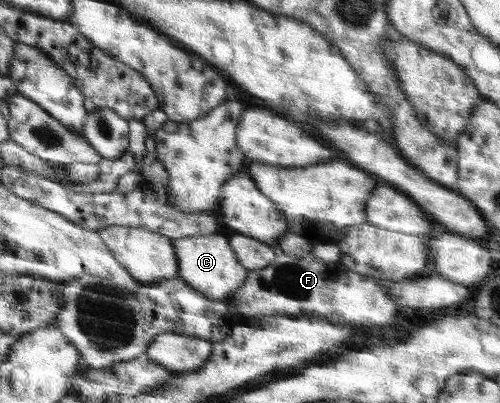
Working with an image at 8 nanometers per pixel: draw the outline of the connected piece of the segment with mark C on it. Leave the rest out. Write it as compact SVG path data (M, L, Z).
M223 235L172 239L172 243L177 251L179 265L179 274L176 277L211 300L227 300L243 286L242 284L248 278L249 271L238 263L229 239Z

